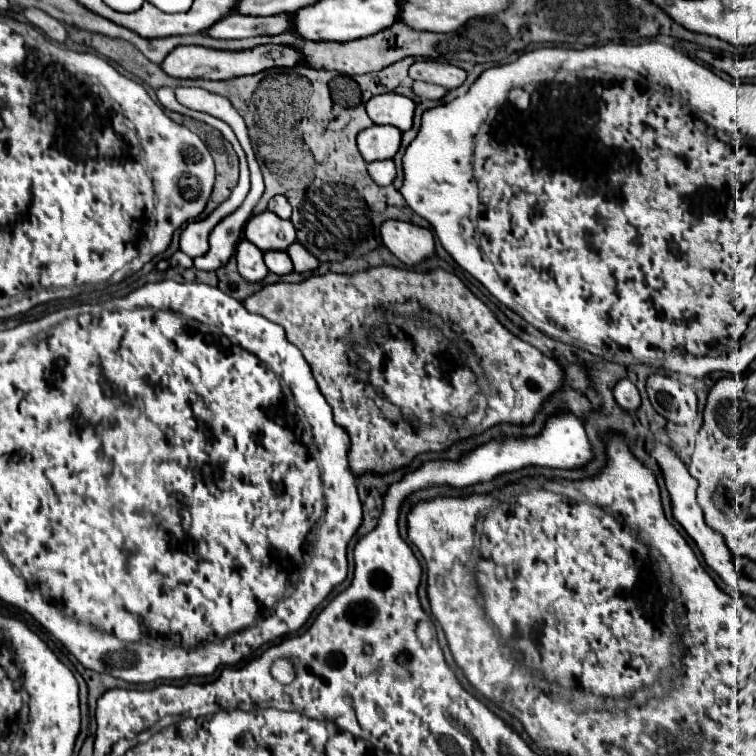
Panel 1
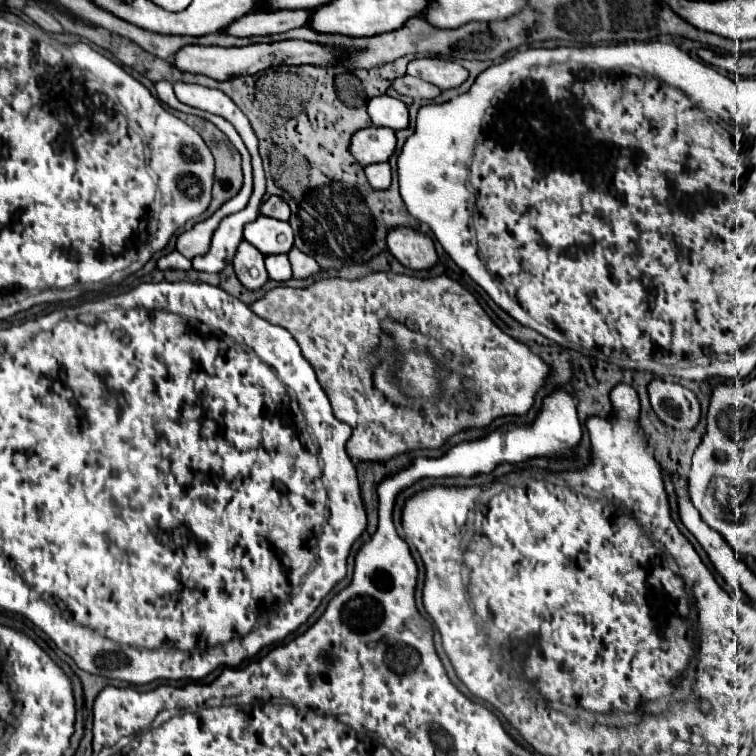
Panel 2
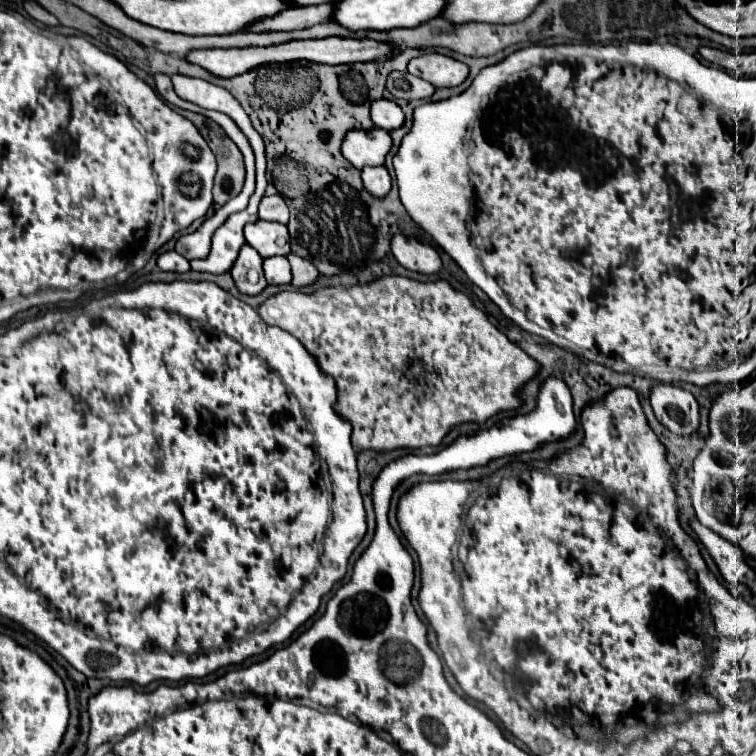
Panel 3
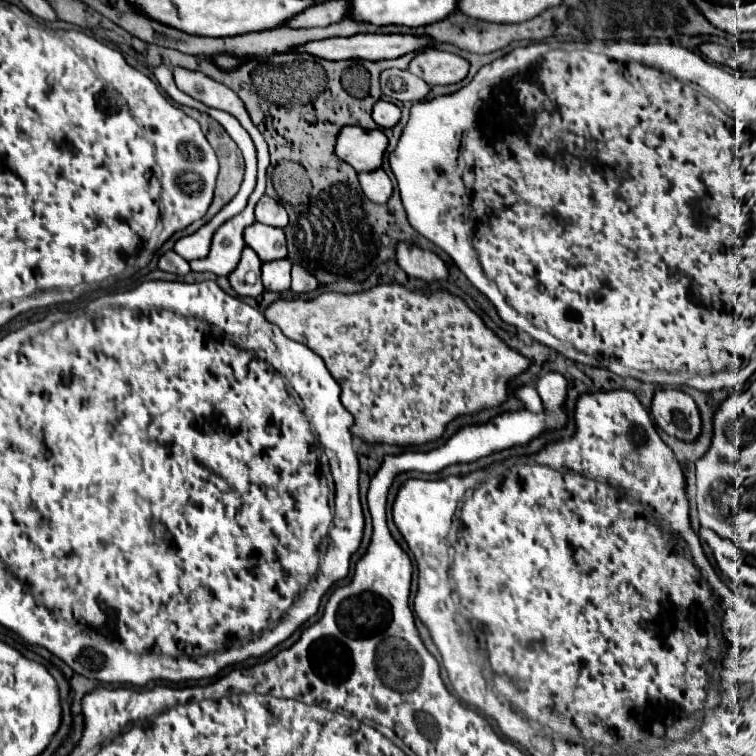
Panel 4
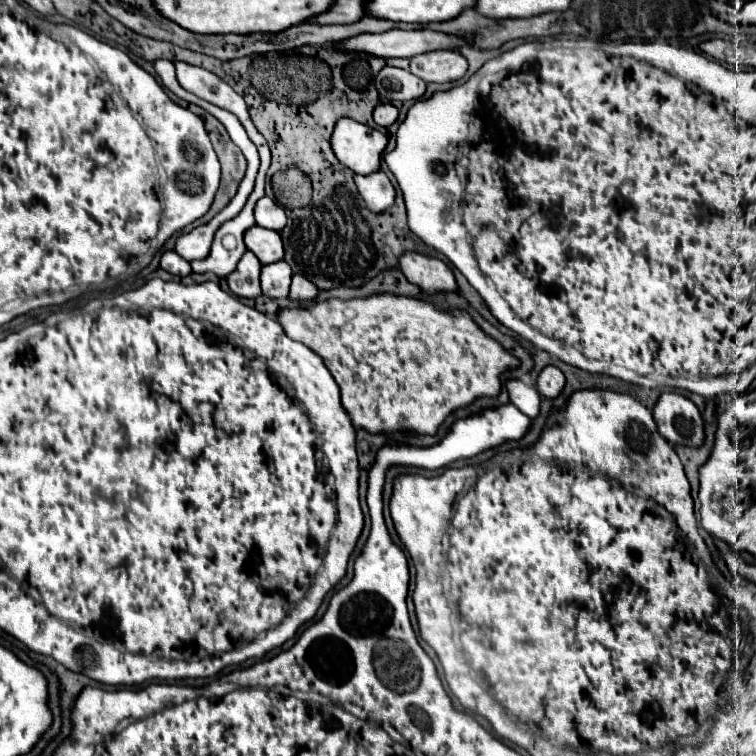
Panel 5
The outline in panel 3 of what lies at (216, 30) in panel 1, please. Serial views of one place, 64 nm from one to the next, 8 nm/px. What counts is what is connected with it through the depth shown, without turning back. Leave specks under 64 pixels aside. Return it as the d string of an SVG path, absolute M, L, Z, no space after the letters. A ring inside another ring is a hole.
M318 4L318 6L304 6L304 8L286 8L274 16L266 16L266 20L256 20L246 32L278 32L278 30L302 30L314 24L330 22L334 4Z

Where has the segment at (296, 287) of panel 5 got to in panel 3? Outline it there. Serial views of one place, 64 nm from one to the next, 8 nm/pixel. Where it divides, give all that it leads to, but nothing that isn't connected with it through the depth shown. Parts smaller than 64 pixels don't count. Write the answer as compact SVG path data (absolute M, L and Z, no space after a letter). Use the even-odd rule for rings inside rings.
M294 252L288 254L288 260L292 266L292 284L294 286L298 286L298 288L308 286L318 278L318 268L310 260L306 260Z

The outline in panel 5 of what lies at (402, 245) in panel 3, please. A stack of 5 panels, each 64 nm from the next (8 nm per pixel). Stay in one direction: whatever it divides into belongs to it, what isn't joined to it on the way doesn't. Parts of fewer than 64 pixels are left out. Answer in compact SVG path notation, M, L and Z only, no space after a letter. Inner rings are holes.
M404 252L400 258L400 270L424 292L458 290L452 270L440 258L424 256L418 252Z

